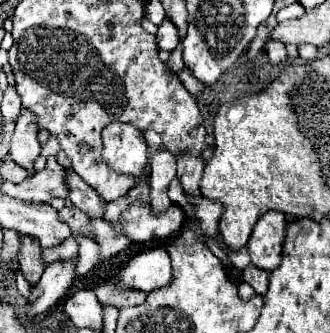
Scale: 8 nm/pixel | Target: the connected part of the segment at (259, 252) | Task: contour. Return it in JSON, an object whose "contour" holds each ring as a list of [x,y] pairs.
{"contour":[[[266,211],[252,229],[248,241],[248,253],[252,265],[264,271],[272,271],[282,261],[282,243],[284,243],[284,225],[286,217],[280,211]]]}

